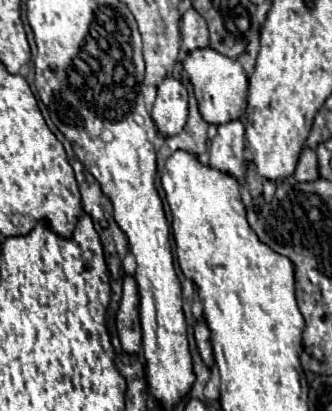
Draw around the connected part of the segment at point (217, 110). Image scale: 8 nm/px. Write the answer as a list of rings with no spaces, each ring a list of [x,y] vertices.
[[[211,47],[193,49],[181,61],[181,75],[187,77],[193,85],[193,93],[199,103],[199,113],[207,123],[221,125],[231,119],[241,117],[245,111],[245,95],[247,95],[247,73],[243,71],[237,59],[229,59]]]

